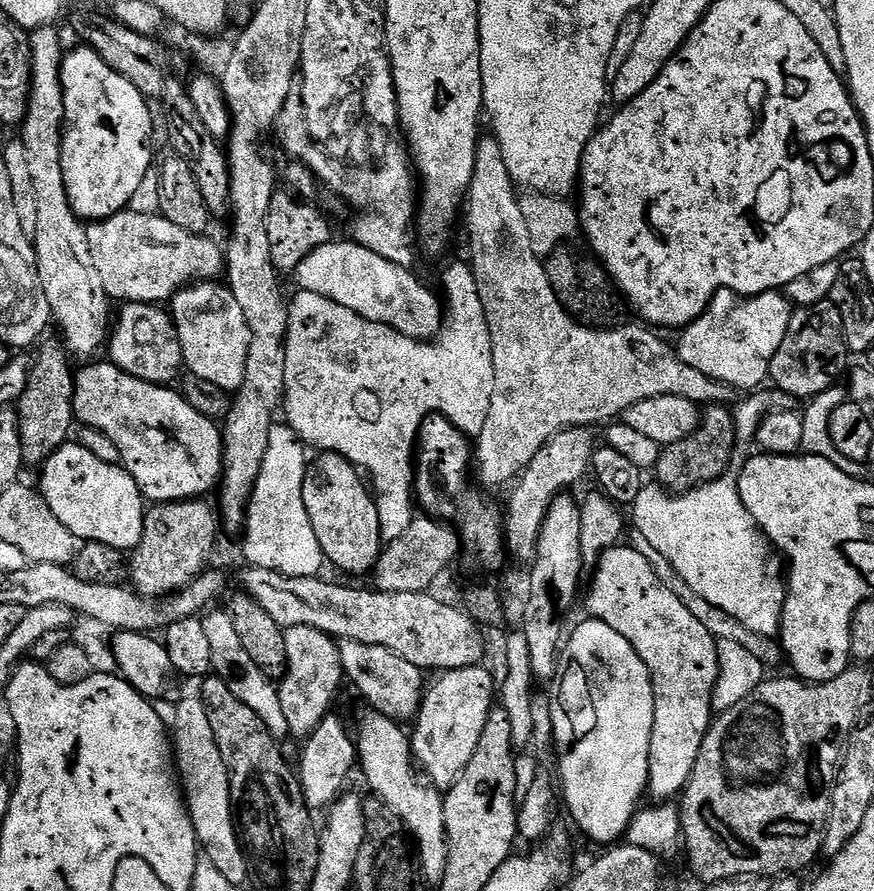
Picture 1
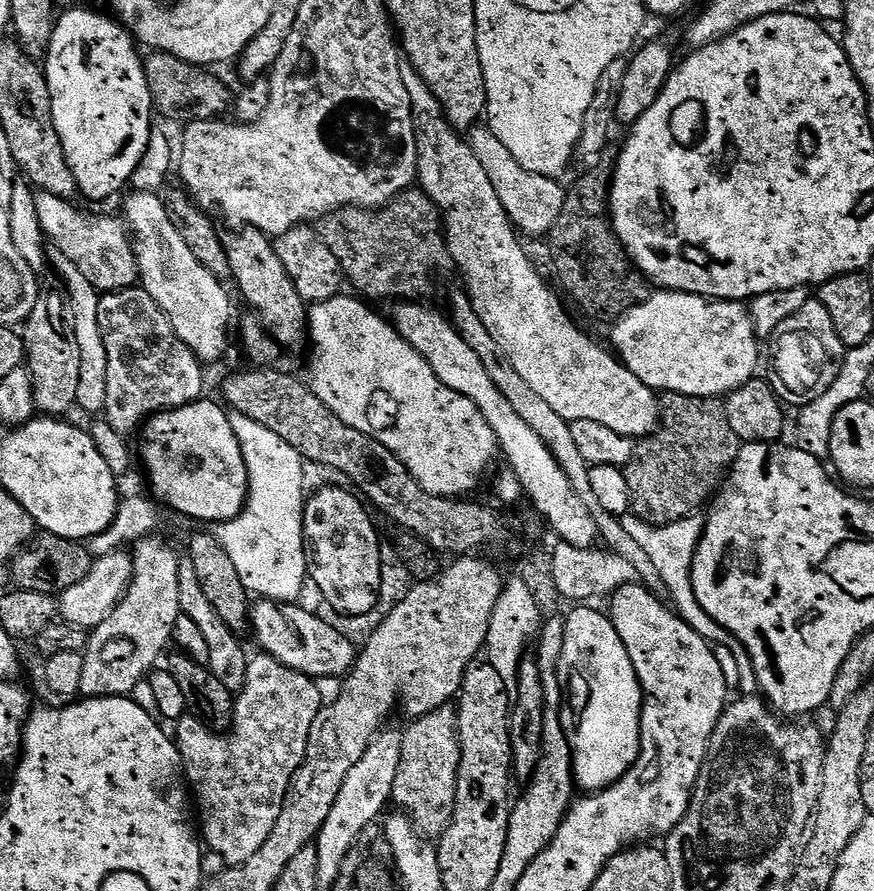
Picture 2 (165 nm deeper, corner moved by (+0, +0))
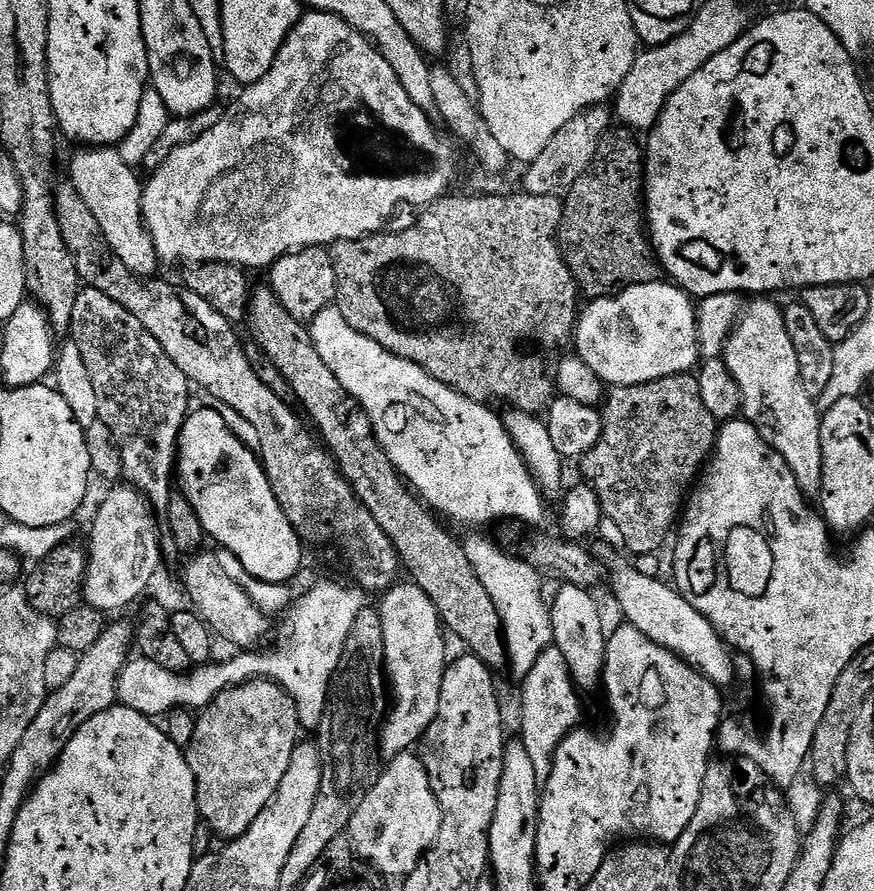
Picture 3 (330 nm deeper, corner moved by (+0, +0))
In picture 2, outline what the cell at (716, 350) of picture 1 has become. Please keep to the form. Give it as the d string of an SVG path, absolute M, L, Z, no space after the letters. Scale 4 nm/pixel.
M656 290L649 295L648 299L643 300L641 304L636 304L630 310L621 313L615 317L612 328L612 344L610 348L618 357L621 364L626 365L630 370L630 374L634 374L634 378L638 378L646 386L650 386L657 393L677 392L678 394L686 394L687 396L711 396L713 398L727 397L729 392L742 387L746 382L750 382L757 375L756 367L760 364L760 344L755 327L752 324L749 309L743 303L734 300L712 300L709 297L695 296L689 292L669 292L667 290Z

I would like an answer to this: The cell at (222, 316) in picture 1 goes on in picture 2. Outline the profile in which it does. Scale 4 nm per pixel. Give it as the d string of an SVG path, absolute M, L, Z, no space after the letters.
M134 190L130 194L124 202L122 214L133 238L142 287L165 312L178 338L193 351L197 359L201 362L223 361L224 351L228 348L228 323L232 320L232 300L228 297L227 290L220 285L219 278L211 272L212 268L200 262L186 246L183 237L168 216L163 199L155 191Z

